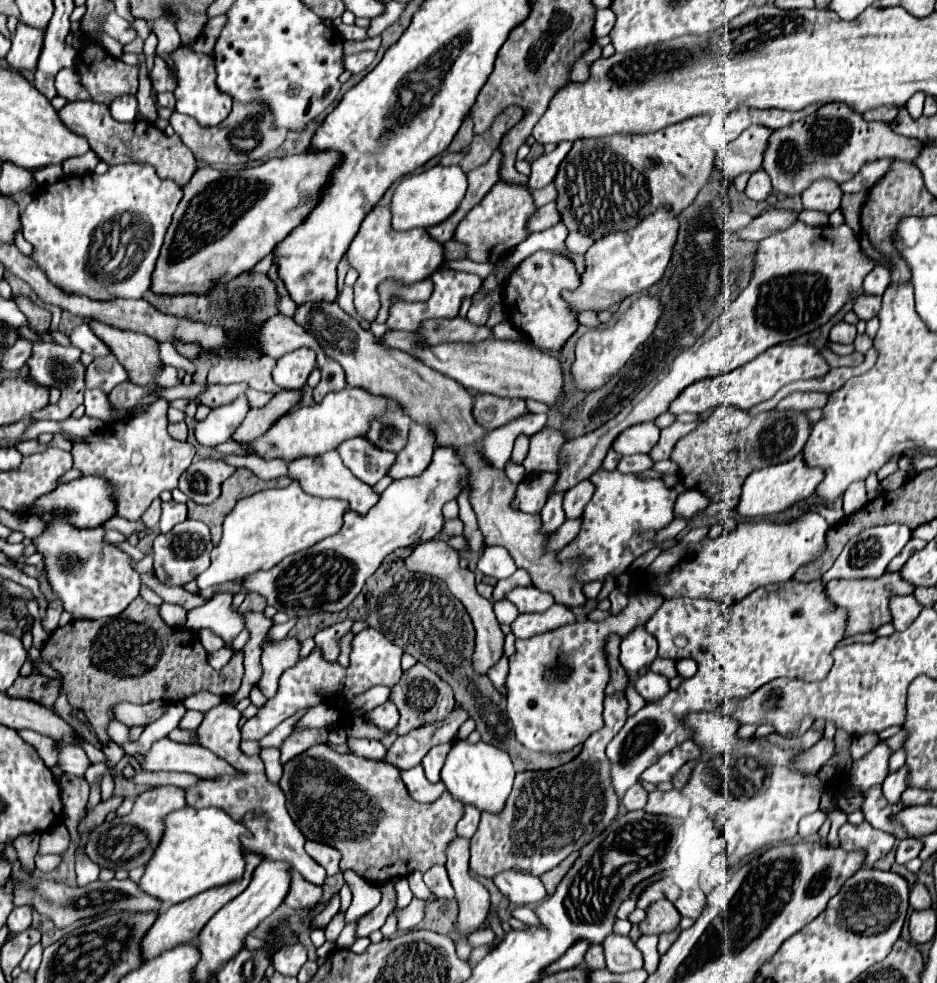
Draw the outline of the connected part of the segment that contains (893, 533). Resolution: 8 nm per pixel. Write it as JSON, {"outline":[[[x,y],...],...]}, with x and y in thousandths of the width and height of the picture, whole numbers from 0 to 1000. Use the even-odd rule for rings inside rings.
{"outline":[[[945,533],[945,535],[932,535],[915,545],[910,545],[898,566],[891,570],[891,574],[878,584],[876,590],[883,594],[889,588],[938,588],[945,584],[947,574],[964,560],[964,555],[970,551],[972,539],[966,533]]]}

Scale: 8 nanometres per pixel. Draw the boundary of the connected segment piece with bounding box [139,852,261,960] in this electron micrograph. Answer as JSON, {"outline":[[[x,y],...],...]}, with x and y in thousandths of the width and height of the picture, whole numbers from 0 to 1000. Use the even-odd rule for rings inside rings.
{"outline":[[[264,867],[264,891],[259,891],[259,895],[257,895],[255,899],[240,899],[238,903],[225,903],[225,907],[217,907],[215,911],[206,911],[204,916],[185,920],[180,926],[172,928],[172,930],[168,932],[165,940],[157,946],[157,950],[155,950],[153,956],[150,956],[150,962],[148,962],[150,975],[153,975],[153,977],[159,977],[159,975],[170,973],[170,970],[176,968],[176,966],[182,966],[182,964],[191,962],[191,960],[204,958],[204,954],[208,956],[210,950],[217,946],[217,942],[225,936],[225,932],[227,932],[232,926],[236,926],[242,918],[247,918],[251,911],[255,911],[255,909],[264,903],[264,899],[266,899],[266,895],[268,895],[268,887],[272,885],[272,881],[274,881],[276,877],[279,877],[279,871],[276,871],[276,869]]]}

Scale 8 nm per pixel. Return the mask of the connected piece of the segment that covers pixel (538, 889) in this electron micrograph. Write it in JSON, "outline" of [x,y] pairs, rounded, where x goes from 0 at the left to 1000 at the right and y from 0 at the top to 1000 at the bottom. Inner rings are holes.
{"outline":[[[545,885],[545,887],[535,887],[533,891],[528,891],[526,897],[552,922],[575,920],[584,914],[584,905],[575,891]]]}

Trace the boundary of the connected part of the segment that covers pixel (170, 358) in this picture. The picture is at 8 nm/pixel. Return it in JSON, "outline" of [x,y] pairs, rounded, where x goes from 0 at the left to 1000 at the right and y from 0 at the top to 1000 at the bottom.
{"outline":[[[170,348],[170,362],[176,371],[200,376],[202,380],[208,378],[206,368],[191,360],[181,348]]]}

